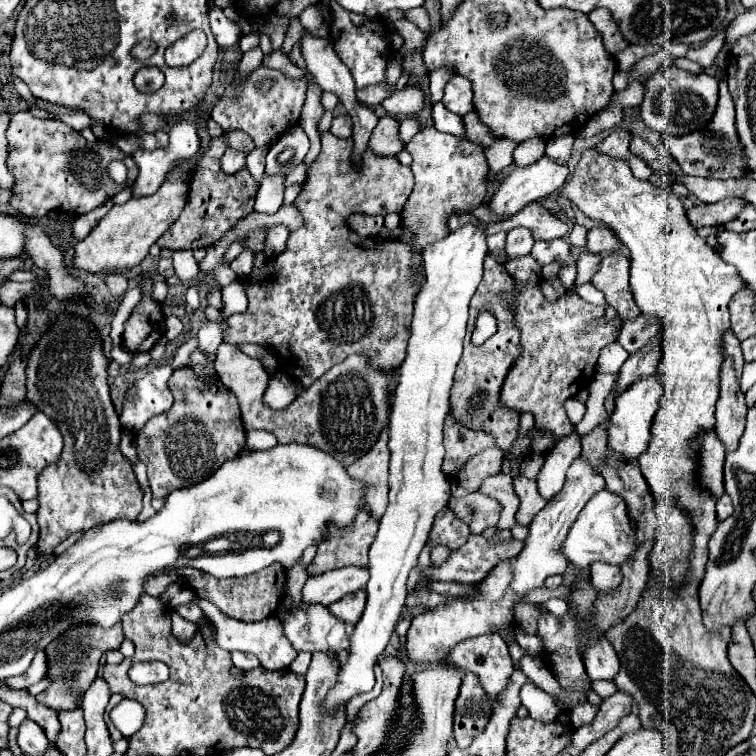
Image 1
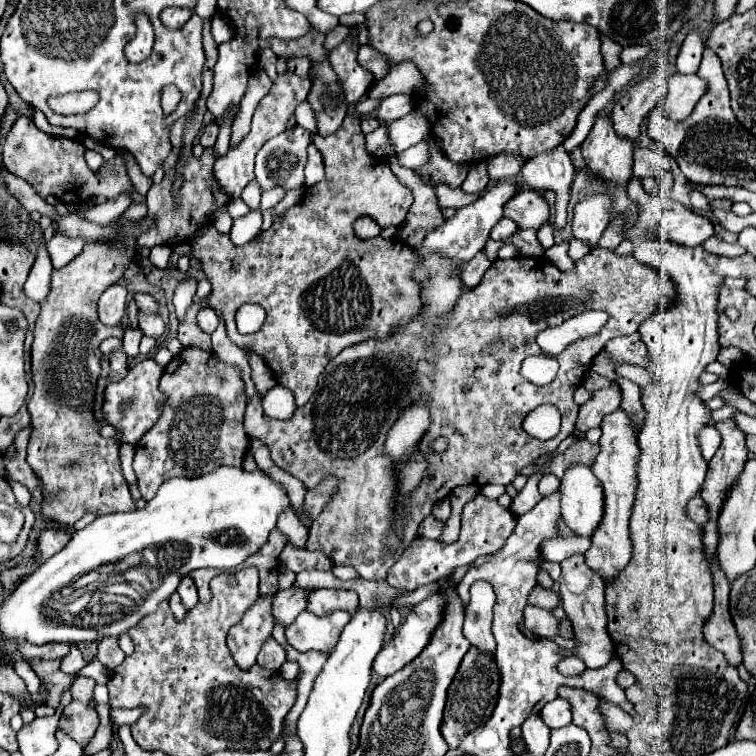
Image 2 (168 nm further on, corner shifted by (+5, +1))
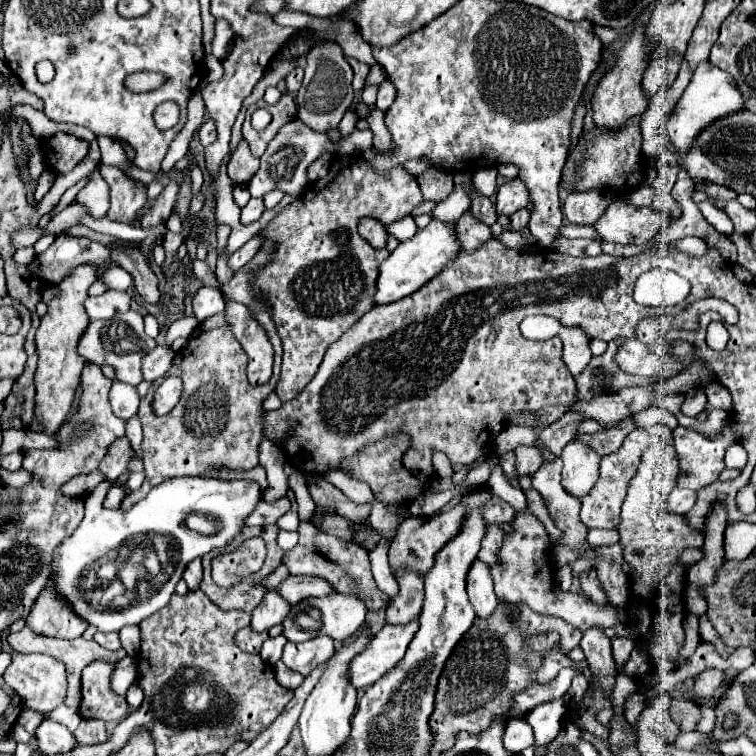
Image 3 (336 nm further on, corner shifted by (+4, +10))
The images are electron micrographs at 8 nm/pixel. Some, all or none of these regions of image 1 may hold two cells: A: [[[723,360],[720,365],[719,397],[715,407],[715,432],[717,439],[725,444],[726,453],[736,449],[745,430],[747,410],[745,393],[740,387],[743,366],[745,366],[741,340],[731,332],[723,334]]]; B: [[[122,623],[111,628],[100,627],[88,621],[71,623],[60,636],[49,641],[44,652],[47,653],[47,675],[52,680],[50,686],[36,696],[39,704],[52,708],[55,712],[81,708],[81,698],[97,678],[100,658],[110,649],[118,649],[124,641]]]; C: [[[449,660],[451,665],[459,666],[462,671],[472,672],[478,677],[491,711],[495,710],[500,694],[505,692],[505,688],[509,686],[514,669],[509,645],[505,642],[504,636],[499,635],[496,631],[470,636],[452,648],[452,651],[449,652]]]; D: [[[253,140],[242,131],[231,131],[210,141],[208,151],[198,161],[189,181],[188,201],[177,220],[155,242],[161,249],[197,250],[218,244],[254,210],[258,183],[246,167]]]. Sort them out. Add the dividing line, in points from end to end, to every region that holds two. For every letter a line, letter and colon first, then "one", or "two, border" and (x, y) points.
A: one
B: one
C: one
D: two, border (246, 153), (242, 149), (229, 148), (220, 158), (220, 166), (226, 172), (245, 167)

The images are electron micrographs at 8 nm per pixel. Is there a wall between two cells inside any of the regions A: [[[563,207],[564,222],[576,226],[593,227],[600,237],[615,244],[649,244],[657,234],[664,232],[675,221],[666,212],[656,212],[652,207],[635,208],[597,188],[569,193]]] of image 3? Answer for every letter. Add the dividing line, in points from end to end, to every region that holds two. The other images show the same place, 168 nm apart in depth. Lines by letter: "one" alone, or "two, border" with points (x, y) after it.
A: two, border (614, 198), (603, 212), (594, 226)

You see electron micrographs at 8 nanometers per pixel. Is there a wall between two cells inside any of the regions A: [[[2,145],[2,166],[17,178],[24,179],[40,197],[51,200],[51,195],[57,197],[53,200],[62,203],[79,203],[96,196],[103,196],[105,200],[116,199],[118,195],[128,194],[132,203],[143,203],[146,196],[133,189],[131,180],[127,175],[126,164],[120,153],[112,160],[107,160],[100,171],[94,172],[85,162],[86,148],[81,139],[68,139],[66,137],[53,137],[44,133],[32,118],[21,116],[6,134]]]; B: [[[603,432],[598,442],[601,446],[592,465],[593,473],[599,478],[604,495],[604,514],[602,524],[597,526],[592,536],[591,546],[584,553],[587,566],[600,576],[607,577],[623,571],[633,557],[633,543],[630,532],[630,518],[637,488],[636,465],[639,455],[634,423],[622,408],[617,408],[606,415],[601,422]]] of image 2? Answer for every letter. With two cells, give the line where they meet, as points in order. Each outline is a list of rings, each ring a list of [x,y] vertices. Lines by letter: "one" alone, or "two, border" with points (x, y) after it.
A: one
B: one

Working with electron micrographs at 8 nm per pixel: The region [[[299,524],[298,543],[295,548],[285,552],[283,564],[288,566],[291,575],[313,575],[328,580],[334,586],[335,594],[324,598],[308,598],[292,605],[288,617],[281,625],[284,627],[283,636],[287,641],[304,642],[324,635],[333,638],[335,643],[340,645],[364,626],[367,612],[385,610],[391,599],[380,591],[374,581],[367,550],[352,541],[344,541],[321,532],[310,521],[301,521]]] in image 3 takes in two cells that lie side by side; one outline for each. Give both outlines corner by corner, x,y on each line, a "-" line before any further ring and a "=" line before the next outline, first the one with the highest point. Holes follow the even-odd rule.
310,521
300,522
298,526
299,540
289,552
285,552
283,564
288,566
291,575
320,576
332,583
335,592
357,596
366,605
367,612
378,612
389,606
390,598
380,591
371,572
369,552
355,545
352,541
344,541
336,536
321,532
=
335,592
328,597
308,598
292,605
288,617
281,626
284,627
283,636
287,641
304,642
324,635
333,638
335,643
340,645
343,640
352,638
364,626
366,615
366,605
360,598

